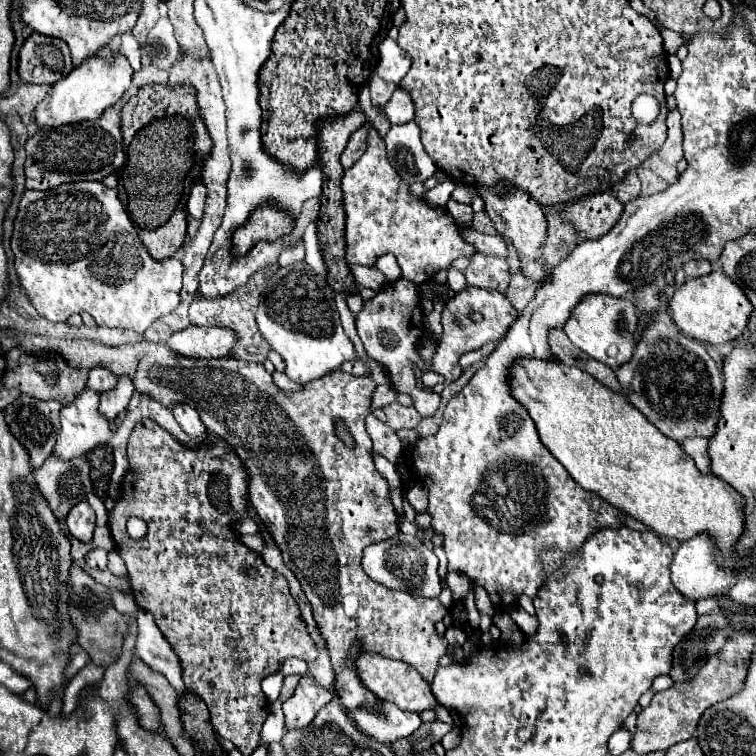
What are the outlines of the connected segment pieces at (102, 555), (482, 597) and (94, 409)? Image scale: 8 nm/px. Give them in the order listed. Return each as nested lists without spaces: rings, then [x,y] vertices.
[[[92,549],[86,553],[86,563],[92,569],[106,569],[108,559],[106,559],[106,551],[104,549]]]
[[[474,587],[474,595],[476,595],[476,607],[478,607],[478,611],[484,613],[484,615],[494,617],[496,611],[494,611],[494,607],[488,601],[488,593],[484,589],[480,589],[480,587]]]
[[[82,389],[76,399],[64,407],[60,411],[60,433],[58,433],[58,441],[54,447],[54,455],[60,455],[60,459],[74,459],[74,457],[82,457],[86,453],[90,453],[94,447],[104,445],[112,439],[114,433],[110,431],[110,427],[106,427],[106,419],[100,413],[100,391],[94,389]]]

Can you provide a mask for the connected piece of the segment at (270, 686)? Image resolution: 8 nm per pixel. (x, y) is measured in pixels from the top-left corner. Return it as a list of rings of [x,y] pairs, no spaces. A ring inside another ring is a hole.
[[[278,671],[274,675],[268,675],[262,681],[262,691],[264,691],[268,703],[274,703],[278,699],[278,693],[280,693],[280,687],[282,687],[282,679],[284,679],[284,675]]]

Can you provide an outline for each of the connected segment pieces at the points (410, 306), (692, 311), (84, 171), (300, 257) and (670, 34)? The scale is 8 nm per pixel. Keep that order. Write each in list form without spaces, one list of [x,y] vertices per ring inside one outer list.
[[[398,279],[394,283],[388,283],[384,289],[376,293],[374,299],[364,301],[362,311],[356,315],[356,329],[368,357],[382,363],[384,369],[388,371],[392,387],[398,393],[408,393],[416,401],[416,409],[422,417],[434,415],[440,405],[440,395],[436,395],[434,391],[420,391],[416,383],[416,375],[414,375],[414,367],[426,369],[426,363],[420,359],[418,349],[416,349],[416,345],[420,345],[422,335],[426,334],[418,287],[412,285],[412,281],[408,279]]]
[[[712,271],[704,277],[688,279],[672,295],[670,309],[672,309],[672,319],[676,321],[676,325],[680,327],[684,335],[700,339],[702,343],[712,343],[712,345],[738,339],[754,311],[746,293],[722,271]]]
[[[108,107],[96,121],[82,121],[80,125],[62,125],[56,129],[38,129],[26,141],[26,189],[46,191],[62,183],[102,181],[110,173],[120,173],[124,161],[126,155],[120,137],[120,117],[116,107]]]
[[[286,247],[280,255],[280,267],[290,267],[304,261],[304,247]]]
[[[660,29],[660,33],[662,33],[662,39],[664,39],[664,49],[666,49],[670,55],[674,55],[676,49],[684,43],[684,39],[682,39],[676,31],[670,31],[670,29]]]

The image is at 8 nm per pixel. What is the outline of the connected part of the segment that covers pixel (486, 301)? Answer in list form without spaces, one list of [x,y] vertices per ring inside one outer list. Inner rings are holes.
[[[466,287],[462,289],[454,299],[450,299],[444,307],[442,313],[442,325],[444,325],[444,333],[438,339],[438,353],[432,361],[432,371],[440,373],[446,377],[446,381],[456,381],[462,375],[462,369],[458,365],[458,359],[462,353],[466,351],[474,351],[480,349],[482,345],[494,341],[500,343],[508,329],[512,327],[512,323],[518,319],[518,311],[512,307],[512,303],[506,299],[506,295],[502,295],[500,291],[490,291],[490,289],[478,289],[478,287]],[[476,311],[482,315],[482,321],[472,321],[470,313]],[[460,317],[460,325],[454,323],[454,319]]]

